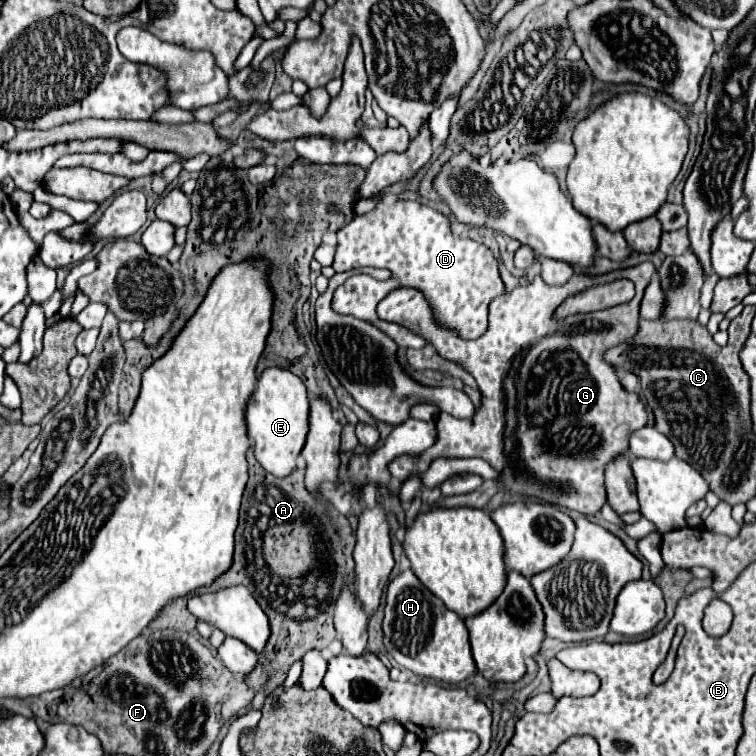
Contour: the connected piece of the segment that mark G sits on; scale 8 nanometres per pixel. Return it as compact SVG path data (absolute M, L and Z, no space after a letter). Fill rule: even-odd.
M653 262L609 272L613 280L629 278L635 284L635 298L609 310L577 314L567 320L551 320L553 310L569 294L603 282L603 274L573 274L561 286L549 286L537 274L527 286L505 292L491 302L489 326L477 340L465 340L441 326L421 290L395 288L389 292L377 306L381 318L407 324L413 332L419 330L441 356L461 362L477 383L481 382L483 402L475 420L459 420L441 412L437 444L425 452L425 460L479 456L499 472L497 482L507 494L533 496L581 514L597 514L607 502L605 466L627 452L629 436L635 430L647 426L647 408L641 396L623 388L617 370L605 362L603 354L637 334L639 304L653 274ZM547 484L559 486L561 492L539 494Z

